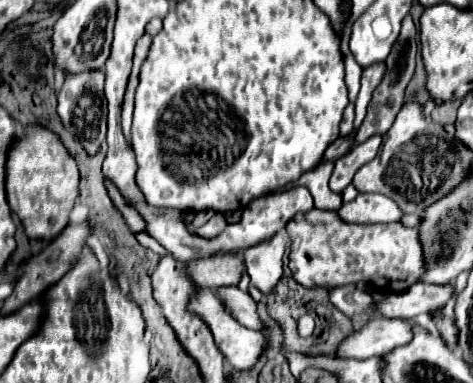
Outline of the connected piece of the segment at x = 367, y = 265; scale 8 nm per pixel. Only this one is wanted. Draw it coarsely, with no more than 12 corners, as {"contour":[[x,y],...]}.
{"contour":[[310,209],[286,225],[304,287],[422,275],[418,227],[346,225]]}

